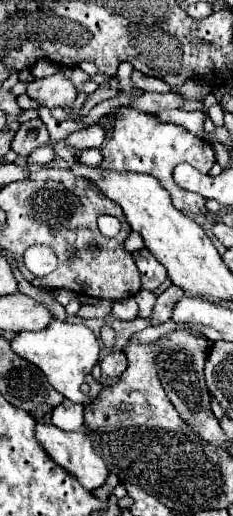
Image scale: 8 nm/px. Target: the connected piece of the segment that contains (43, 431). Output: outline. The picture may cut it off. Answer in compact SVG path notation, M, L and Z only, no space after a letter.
M37 423L35 439L47 455L71 473L71 477L75 477L87 491L93 491L105 483L109 475L107 467L83 433L69 433L51 423Z

